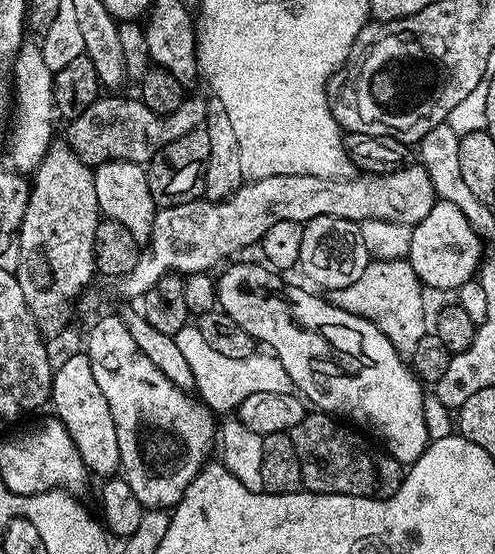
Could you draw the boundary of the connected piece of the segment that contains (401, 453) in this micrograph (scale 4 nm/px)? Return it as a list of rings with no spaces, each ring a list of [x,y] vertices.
[[[231,264],[216,280],[219,311],[230,314],[230,318],[234,318],[234,322],[238,322],[246,334],[250,334],[263,347],[264,344],[268,347],[265,349],[270,350],[271,355],[282,362],[282,366],[286,366],[286,374],[290,374],[293,389],[313,409],[359,426],[365,433],[375,437],[379,447],[398,463],[411,466],[428,449],[430,443],[424,417],[426,393],[405,357],[396,351],[378,324],[373,324],[364,316],[355,316],[340,309],[323,295],[315,296],[296,284],[287,284],[278,273],[260,264]]]

